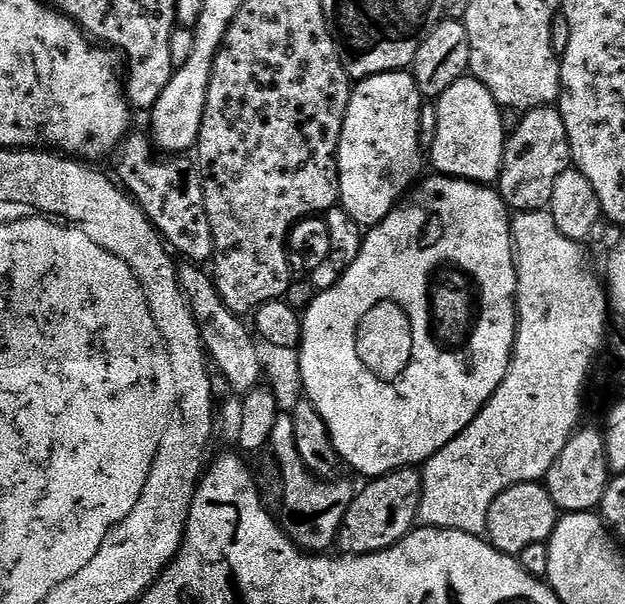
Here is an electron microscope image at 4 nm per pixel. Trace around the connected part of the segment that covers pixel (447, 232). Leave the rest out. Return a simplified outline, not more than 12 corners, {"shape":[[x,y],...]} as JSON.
{"shape":[[431,175],[301,317],[344,466],[422,466],[501,387],[506,200]]}

